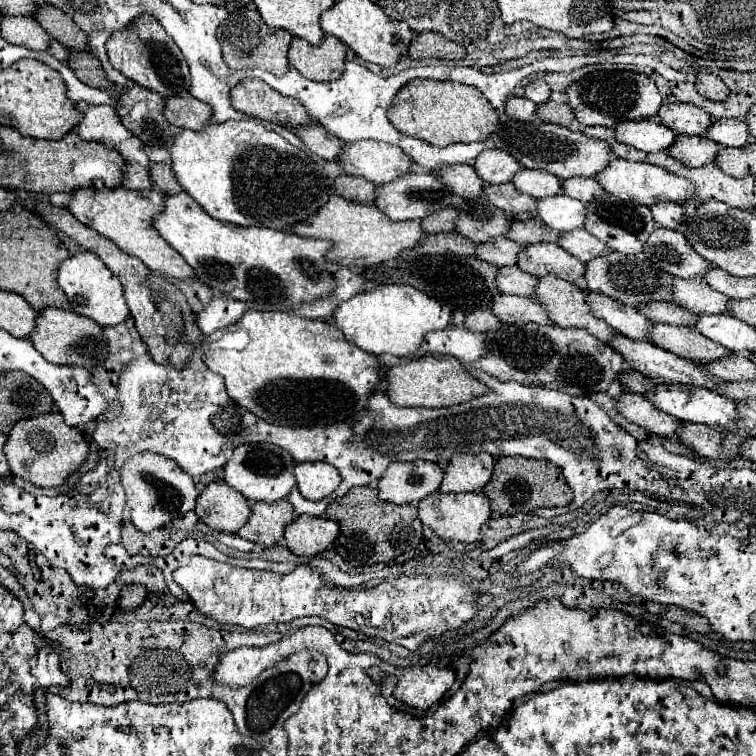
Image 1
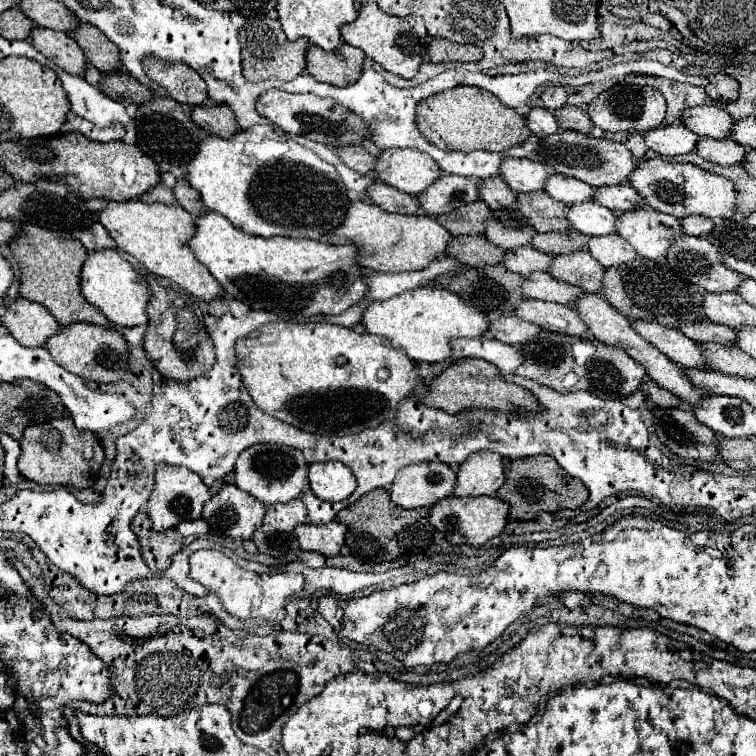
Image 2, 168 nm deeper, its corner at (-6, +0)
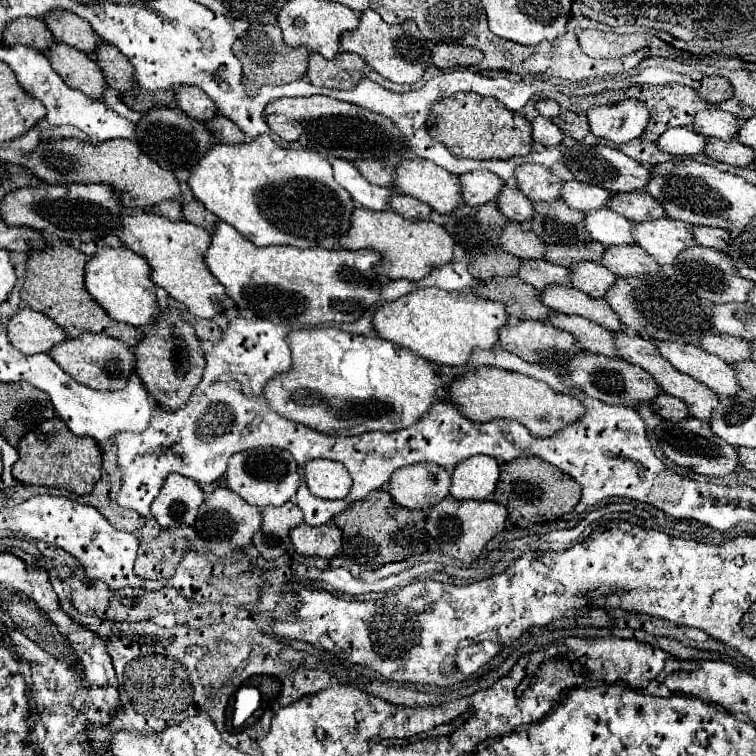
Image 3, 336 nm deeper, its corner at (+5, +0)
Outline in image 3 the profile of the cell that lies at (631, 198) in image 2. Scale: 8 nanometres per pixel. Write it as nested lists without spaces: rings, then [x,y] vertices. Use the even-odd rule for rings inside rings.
[[[623,192],[623,194],[613,194],[609,204],[611,210],[617,214],[633,220],[633,222],[645,222],[645,220],[657,220],[665,216],[665,210],[657,200],[653,200],[647,192]]]

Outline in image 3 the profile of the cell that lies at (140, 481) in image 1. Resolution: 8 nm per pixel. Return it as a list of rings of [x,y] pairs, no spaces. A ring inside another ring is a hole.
[[[169,474],[151,504],[151,514],[161,528],[191,526],[201,504],[203,492],[195,480],[179,474]]]

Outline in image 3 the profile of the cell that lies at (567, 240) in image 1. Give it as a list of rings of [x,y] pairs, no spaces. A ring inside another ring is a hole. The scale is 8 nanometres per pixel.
[[[635,244],[607,246],[601,264],[609,268],[615,276],[631,276],[631,274],[635,276],[635,274],[649,274],[661,270],[661,266]]]

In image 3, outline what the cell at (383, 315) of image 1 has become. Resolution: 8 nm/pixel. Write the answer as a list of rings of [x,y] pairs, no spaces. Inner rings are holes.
[[[417,288],[417,290],[409,292],[407,296],[399,298],[399,300],[381,304],[373,314],[373,328],[381,338],[385,338],[385,340],[389,340],[389,342],[393,342],[397,346],[409,348],[411,352],[415,352],[417,356],[423,356],[425,360],[429,360],[433,364],[439,364],[439,366],[463,366],[475,346],[483,348],[483,350],[495,348],[497,330],[507,324],[507,318],[509,316],[507,316],[503,304],[485,300],[485,298],[477,296],[477,294],[471,294],[471,292],[447,292],[447,290],[439,290],[439,288]]]

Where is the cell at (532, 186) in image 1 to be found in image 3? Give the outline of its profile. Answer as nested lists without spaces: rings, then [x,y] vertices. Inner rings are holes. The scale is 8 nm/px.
[[[569,180],[569,182],[563,182],[561,186],[561,198],[565,204],[569,204],[569,208],[585,212],[589,208],[605,208],[611,194],[605,192],[603,188],[597,188],[585,182]]]

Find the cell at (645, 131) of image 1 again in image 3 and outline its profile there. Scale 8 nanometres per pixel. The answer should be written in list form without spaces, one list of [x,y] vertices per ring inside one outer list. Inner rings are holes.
[[[679,126],[663,132],[655,144],[661,152],[667,152],[673,156],[695,156],[705,148],[705,142],[707,142],[705,136],[693,132],[687,126]]]

